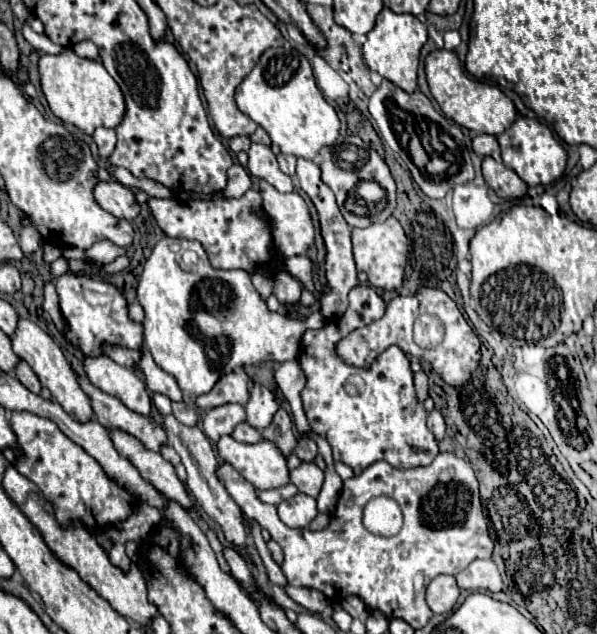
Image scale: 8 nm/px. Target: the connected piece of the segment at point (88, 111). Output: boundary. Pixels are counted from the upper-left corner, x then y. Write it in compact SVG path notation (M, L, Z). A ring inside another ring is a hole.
M64 49L60 55L42 55L38 71L48 107L64 123L70 123L88 135L98 127L116 129L118 123L122 123L126 113L124 95L100 61L88 61L78 57L72 49Z

